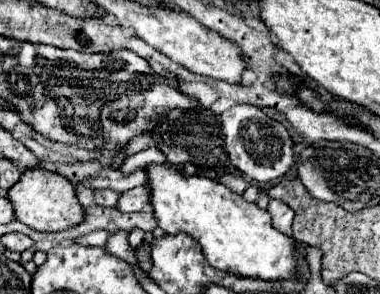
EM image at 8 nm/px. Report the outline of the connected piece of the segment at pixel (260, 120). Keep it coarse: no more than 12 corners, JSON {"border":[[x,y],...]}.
{"border":[[253,105],[221,115],[231,165],[267,183],[295,163],[285,125]]}

